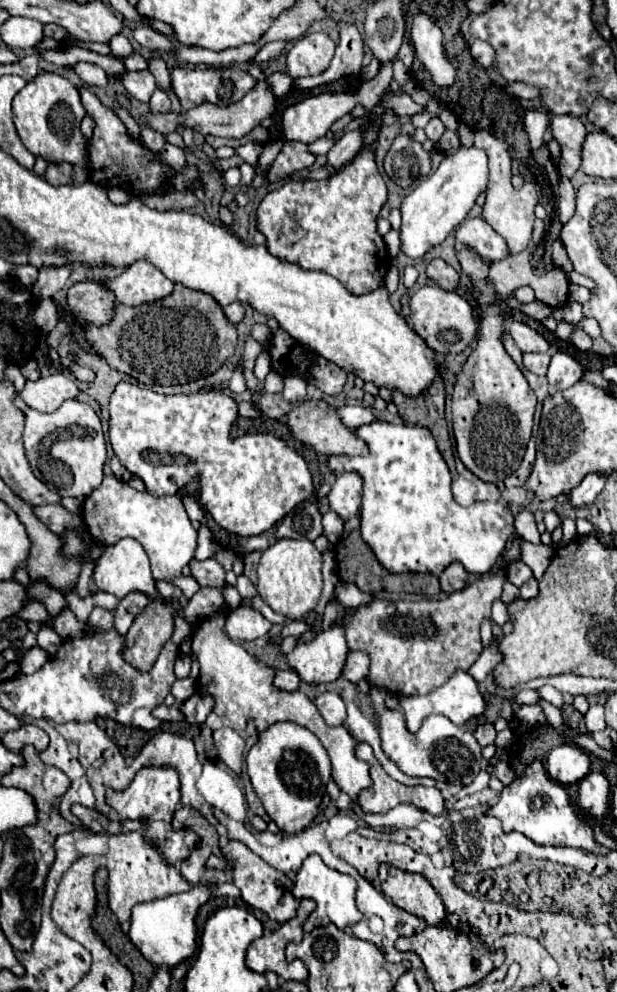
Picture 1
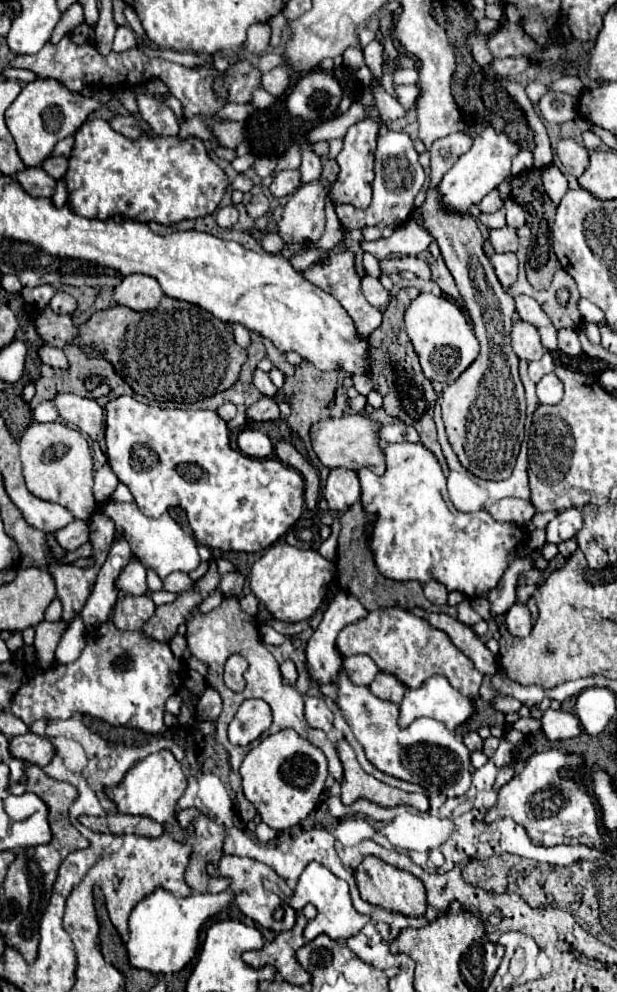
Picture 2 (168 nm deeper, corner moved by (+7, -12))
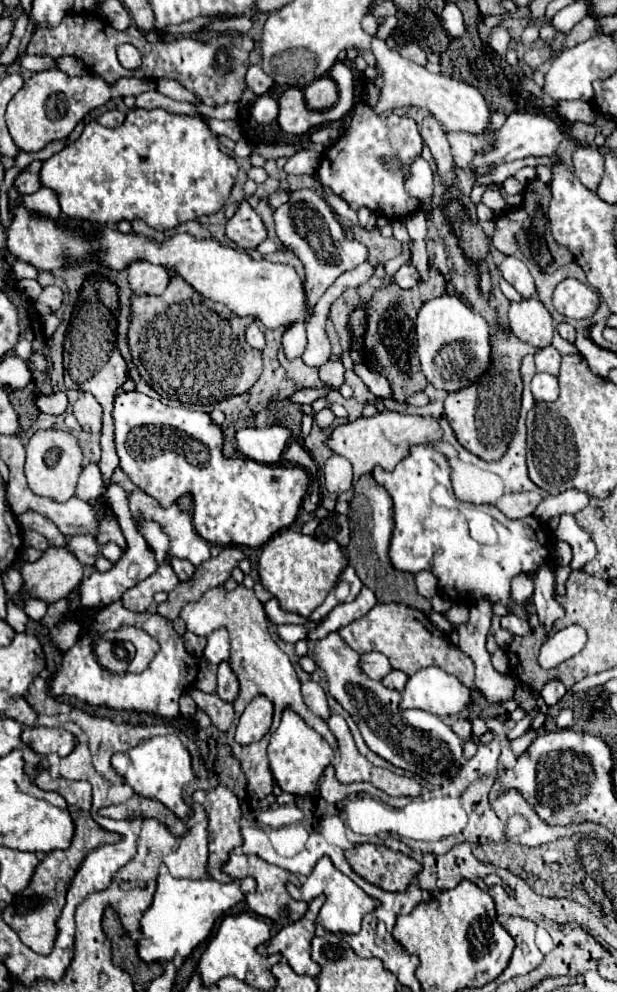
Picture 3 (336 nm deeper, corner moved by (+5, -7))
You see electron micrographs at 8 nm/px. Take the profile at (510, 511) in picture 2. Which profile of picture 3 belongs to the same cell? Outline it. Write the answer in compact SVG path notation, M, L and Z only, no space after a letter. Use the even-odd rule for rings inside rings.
M510 493L510 495L502 495L496 501L496 507L508 519L524 519L534 513L540 501L542 501L540 493Z

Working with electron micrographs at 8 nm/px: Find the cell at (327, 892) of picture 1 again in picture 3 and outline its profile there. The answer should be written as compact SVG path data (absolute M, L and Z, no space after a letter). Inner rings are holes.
M322 857L316 867L313 868L306 881L300 887L301 900L310 902L314 898L321 894L326 895L326 903L322 905L320 909L320 915L318 915L318 923L332 931L332 933L358 933L360 931L360 923L362 923L362 917L366 913L370 913L376 905L378 905L378 899L372 899L370 895L366 895L350 877L346 877L344 873L340 873L332 861L328 857Z

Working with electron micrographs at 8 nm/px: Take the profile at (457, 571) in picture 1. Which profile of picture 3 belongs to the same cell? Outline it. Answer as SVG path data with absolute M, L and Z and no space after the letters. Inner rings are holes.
M420 571L414 575L414 579L420 595L424 595L426 599L432 599L438 593L438 579L430 571Z

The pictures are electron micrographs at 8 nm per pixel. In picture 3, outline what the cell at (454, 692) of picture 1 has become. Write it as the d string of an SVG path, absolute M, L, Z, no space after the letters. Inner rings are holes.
M440 667L414 673L402 691L400 709L422 709L440 717L458 715L470 703L470 689Z

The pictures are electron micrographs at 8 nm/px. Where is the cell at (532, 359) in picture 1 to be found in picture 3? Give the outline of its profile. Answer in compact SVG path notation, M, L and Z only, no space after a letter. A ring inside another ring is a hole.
M552 345L550 347L544 347L542 351L536 353L536 371L558 375L560 359L562 359L562 355Z

